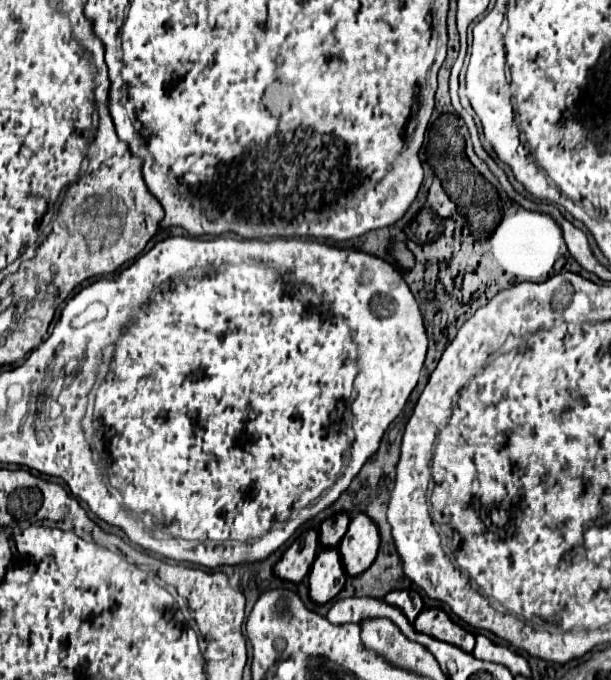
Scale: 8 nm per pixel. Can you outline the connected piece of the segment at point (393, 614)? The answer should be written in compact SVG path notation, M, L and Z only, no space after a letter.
M341 598L337 602L333 602L333 606L327 612L327 620L333 624L345 624L345 622L361 622L363 618L377 618L377 616L385 616L389 620L393 620L399 630L415 642L415 628L411 628L411 622L407 620L407 616L403 616L403 612L399 612L399 608L387 604L385 600L375 600L375 598Z

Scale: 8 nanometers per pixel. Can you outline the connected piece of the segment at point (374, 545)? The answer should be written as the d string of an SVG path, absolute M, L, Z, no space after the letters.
M365 512L351 520L347 534L339 542L341 560L349 576L359 576L373 564L379 550L379 540L379 528Z

